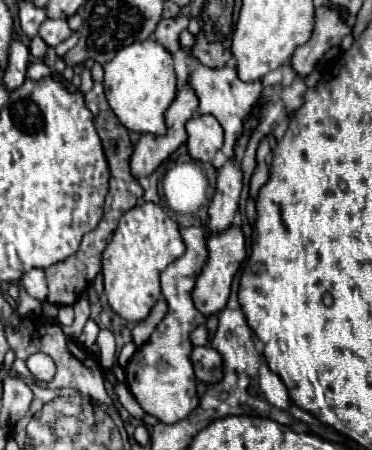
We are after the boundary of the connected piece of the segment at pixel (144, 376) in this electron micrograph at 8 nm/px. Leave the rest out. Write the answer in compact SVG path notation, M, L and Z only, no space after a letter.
M181 228L183 242L187 246L185 254L177 258L173 264L167 266L167 270L161 274L161 290L163 298L167 302L167 314L157 324L149 340L137 348L137 352L131 356L127 368L125 368L125 382L143 408L145 414L155 416L163 424L175 424L189 416L193 408L199 406L197 396L197 380L191 364L191 350L193 344L189 340L189 334L199 326L207 322L207 316L203 316L191 298L193 286L197 276L201 274L203 266L207 264L207 246L205 246L205 234L201 228Z

